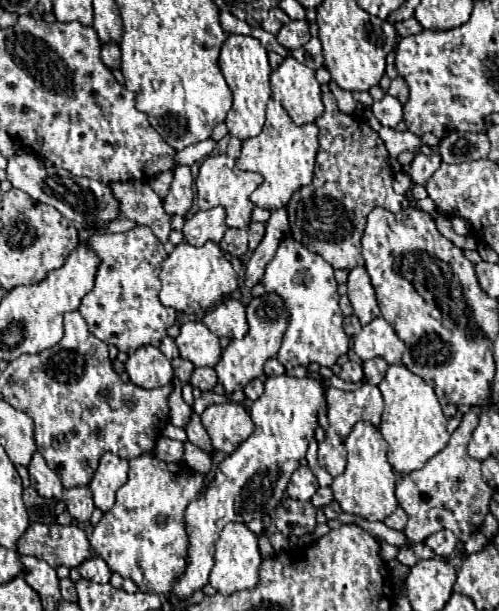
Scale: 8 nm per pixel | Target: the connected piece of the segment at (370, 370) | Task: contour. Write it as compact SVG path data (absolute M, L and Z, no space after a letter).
M381 357L365 361L365 363L363 363L365 381L367 381L367 383L371 383L371 385L379 385L379 383L383 381L383 377L385 377L387 369L389 369L389 363L387 363L387 361L383 361Z

